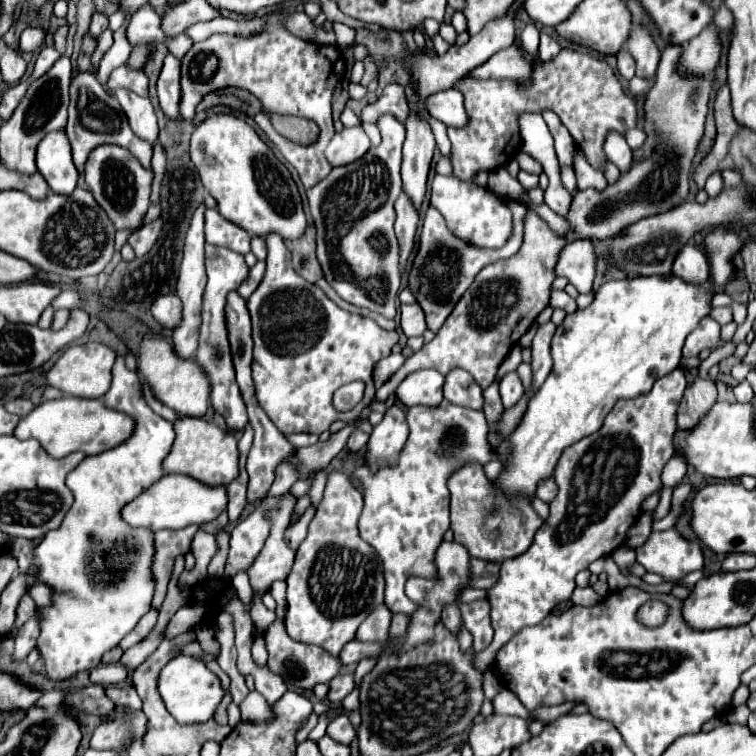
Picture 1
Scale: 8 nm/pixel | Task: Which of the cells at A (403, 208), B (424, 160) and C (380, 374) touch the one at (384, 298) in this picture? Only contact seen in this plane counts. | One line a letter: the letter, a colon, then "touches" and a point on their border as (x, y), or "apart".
A: touches (395, 233)
B: touches (402, 158)
C: apart

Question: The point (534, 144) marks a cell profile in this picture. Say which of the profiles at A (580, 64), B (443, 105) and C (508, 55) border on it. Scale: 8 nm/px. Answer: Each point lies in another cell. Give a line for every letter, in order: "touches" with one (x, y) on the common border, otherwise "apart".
A: touches (519, 125)
B: apart
C: apart

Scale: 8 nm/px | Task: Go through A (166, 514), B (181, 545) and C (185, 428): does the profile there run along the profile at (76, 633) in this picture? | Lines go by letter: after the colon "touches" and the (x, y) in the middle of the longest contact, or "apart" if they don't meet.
A: touches (136, 498)
B: touches (152, 570)
C: touches (170, 449)

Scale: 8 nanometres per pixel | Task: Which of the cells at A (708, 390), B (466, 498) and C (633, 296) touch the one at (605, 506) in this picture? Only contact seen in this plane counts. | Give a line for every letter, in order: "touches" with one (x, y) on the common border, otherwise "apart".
A: touches (678, 406)
B: touches (529, 545)
C: touches (607, 415)

